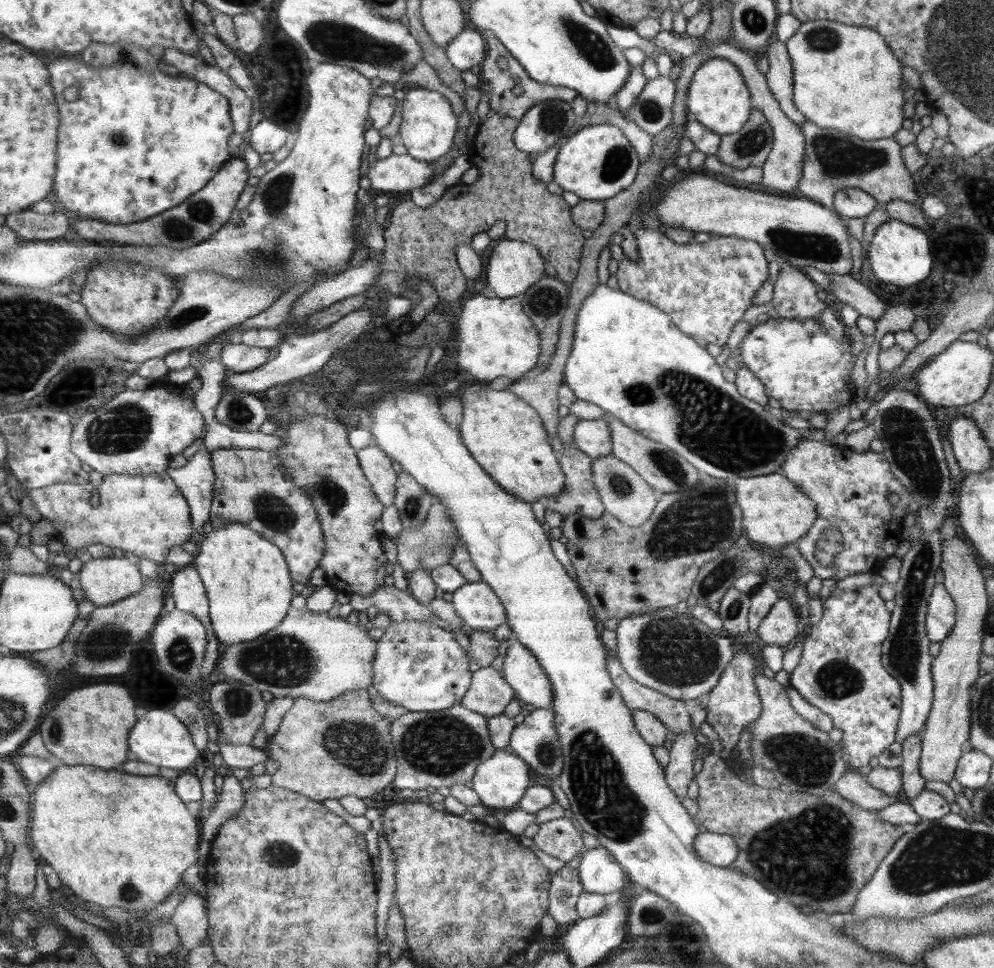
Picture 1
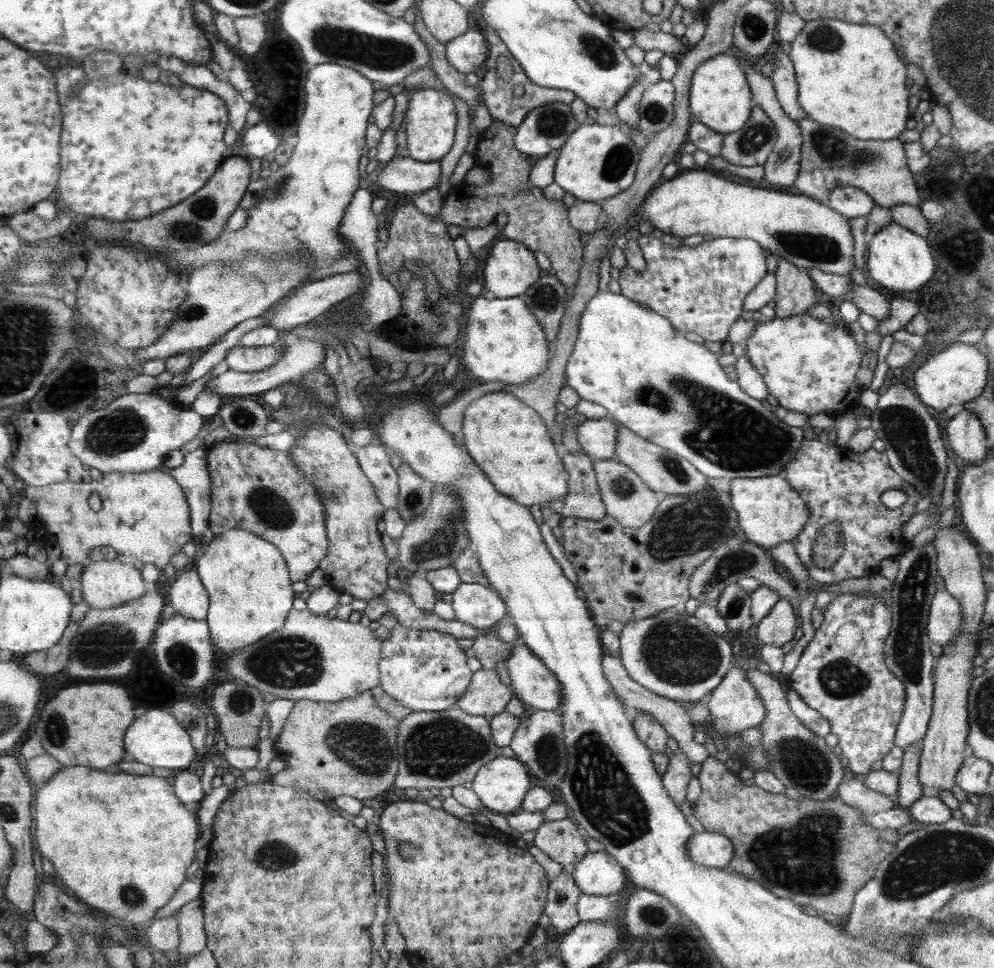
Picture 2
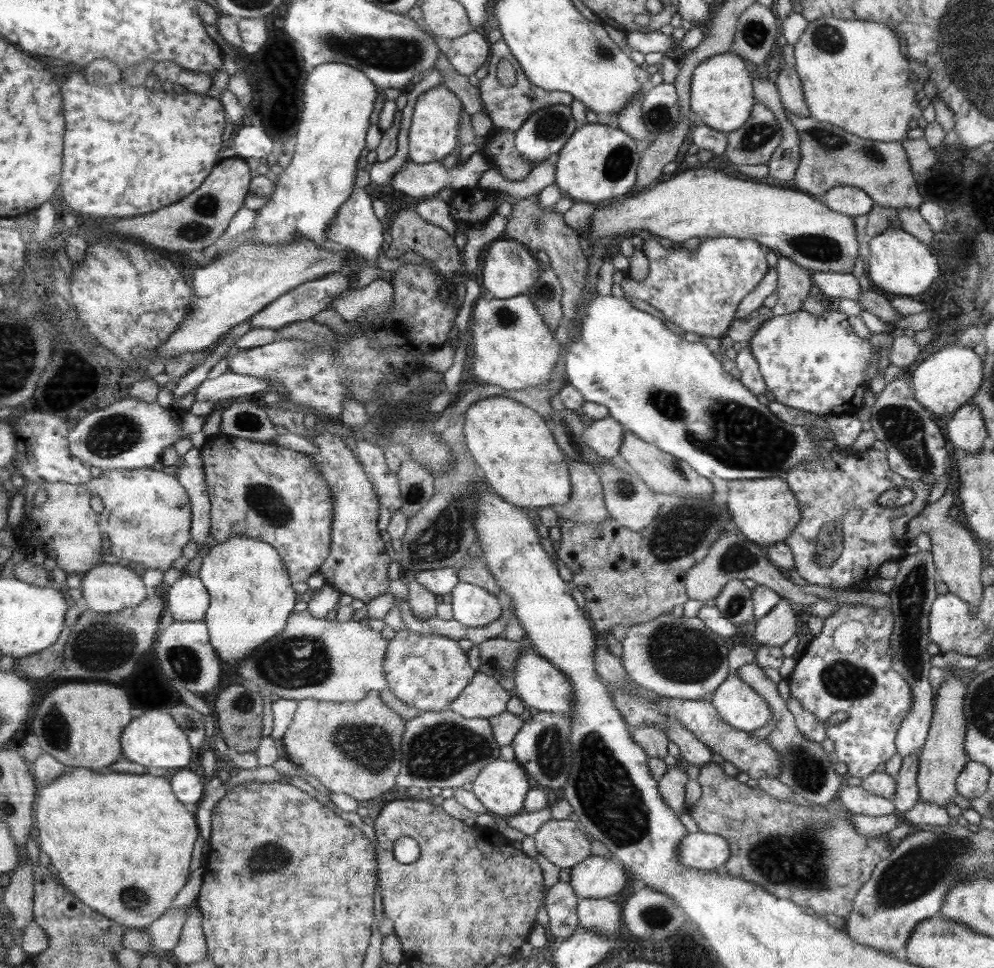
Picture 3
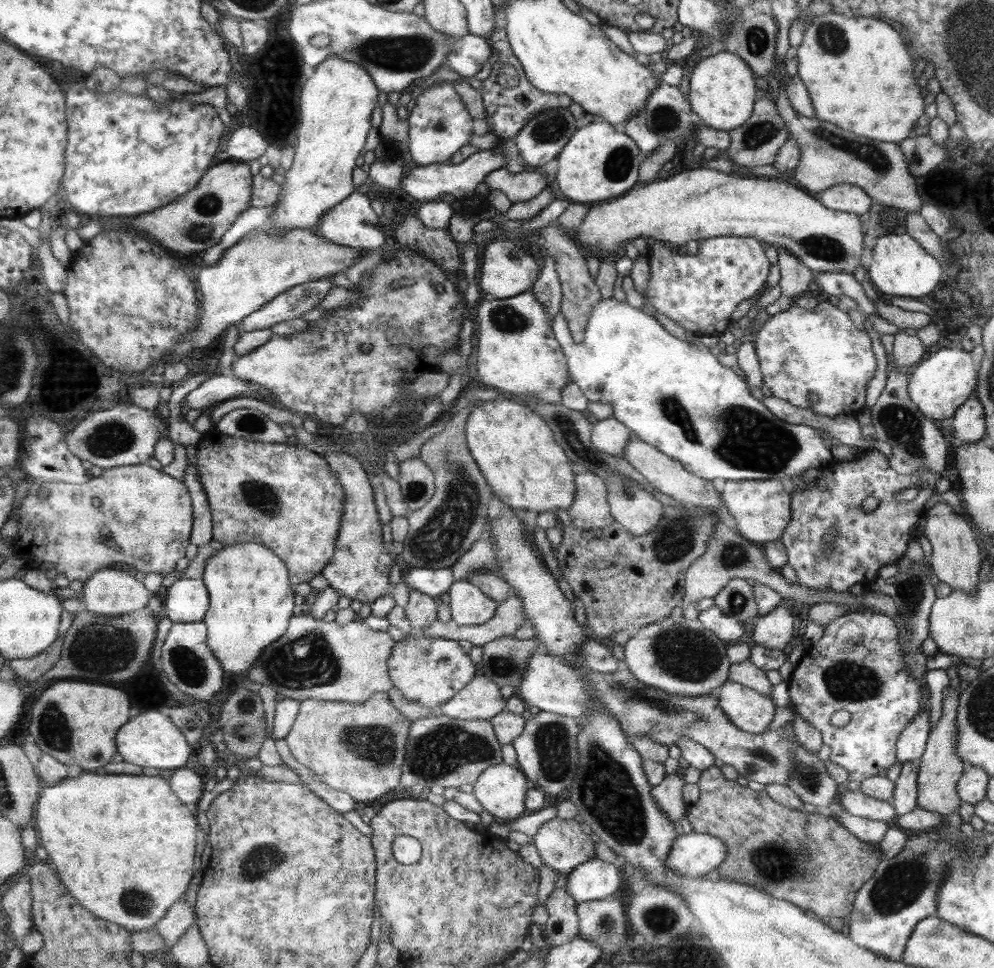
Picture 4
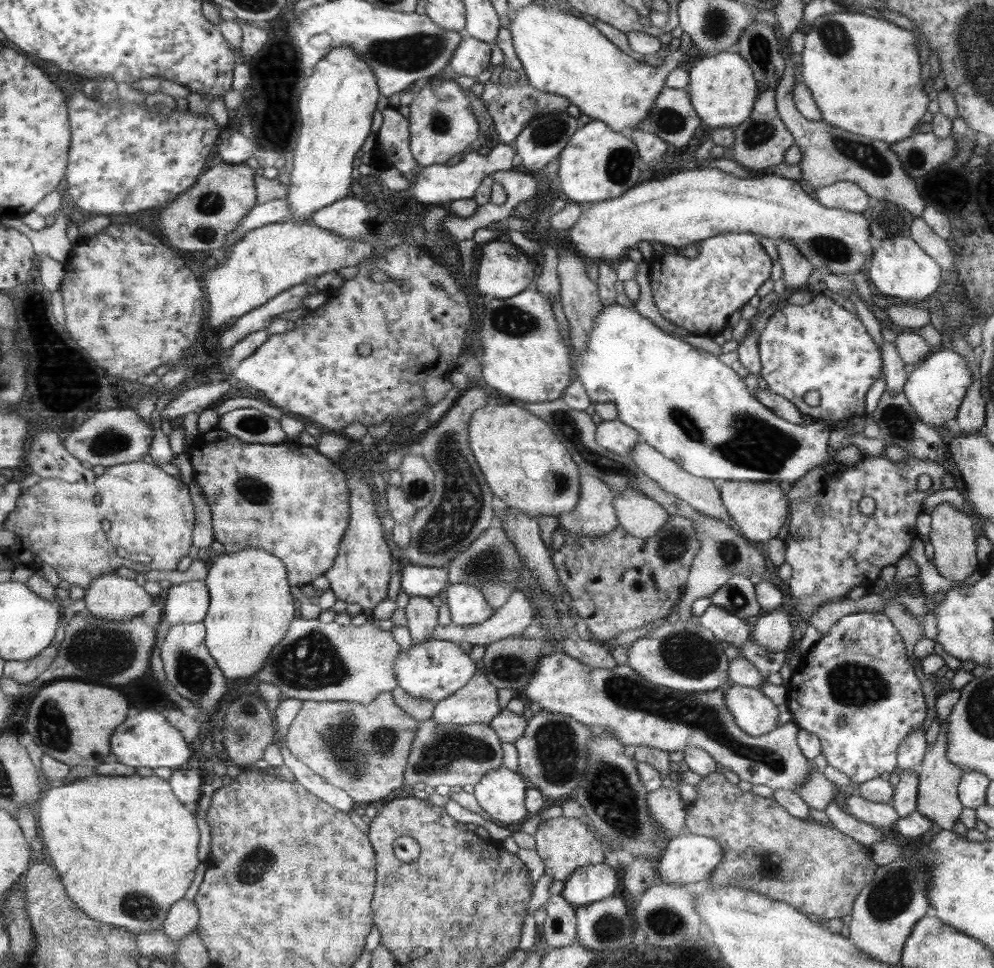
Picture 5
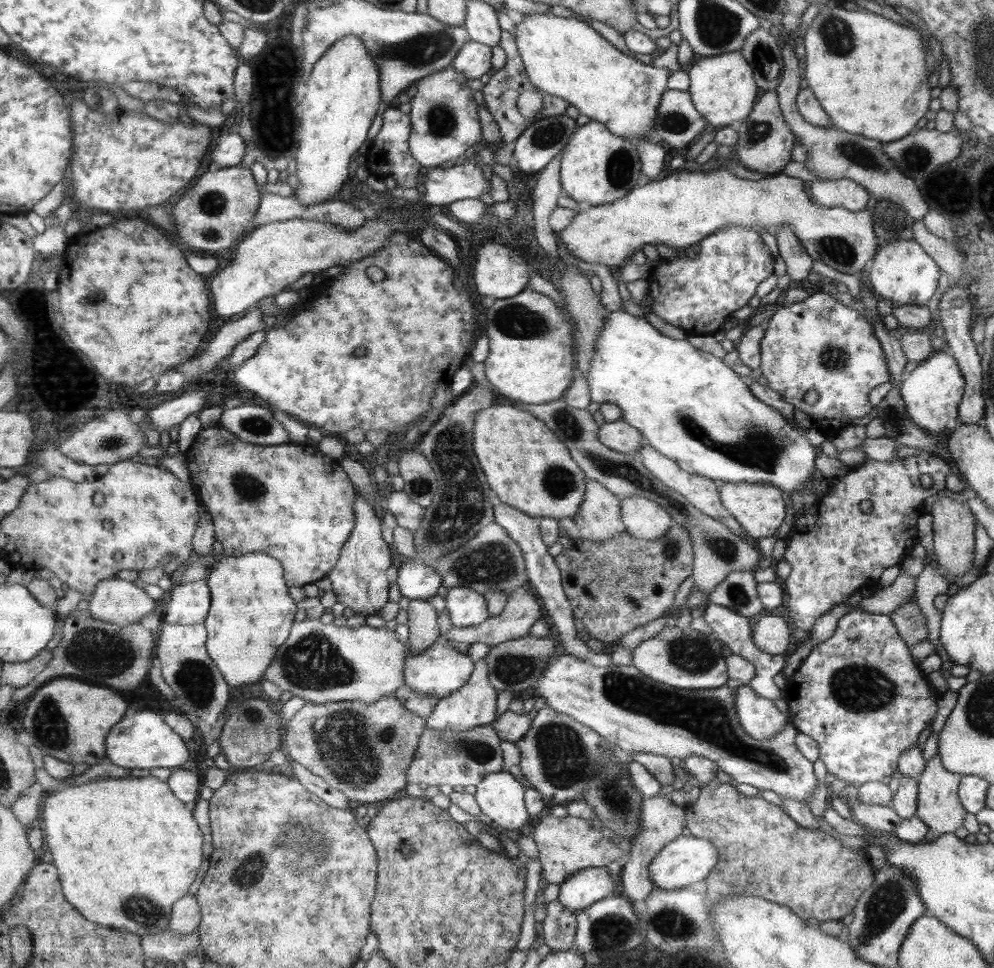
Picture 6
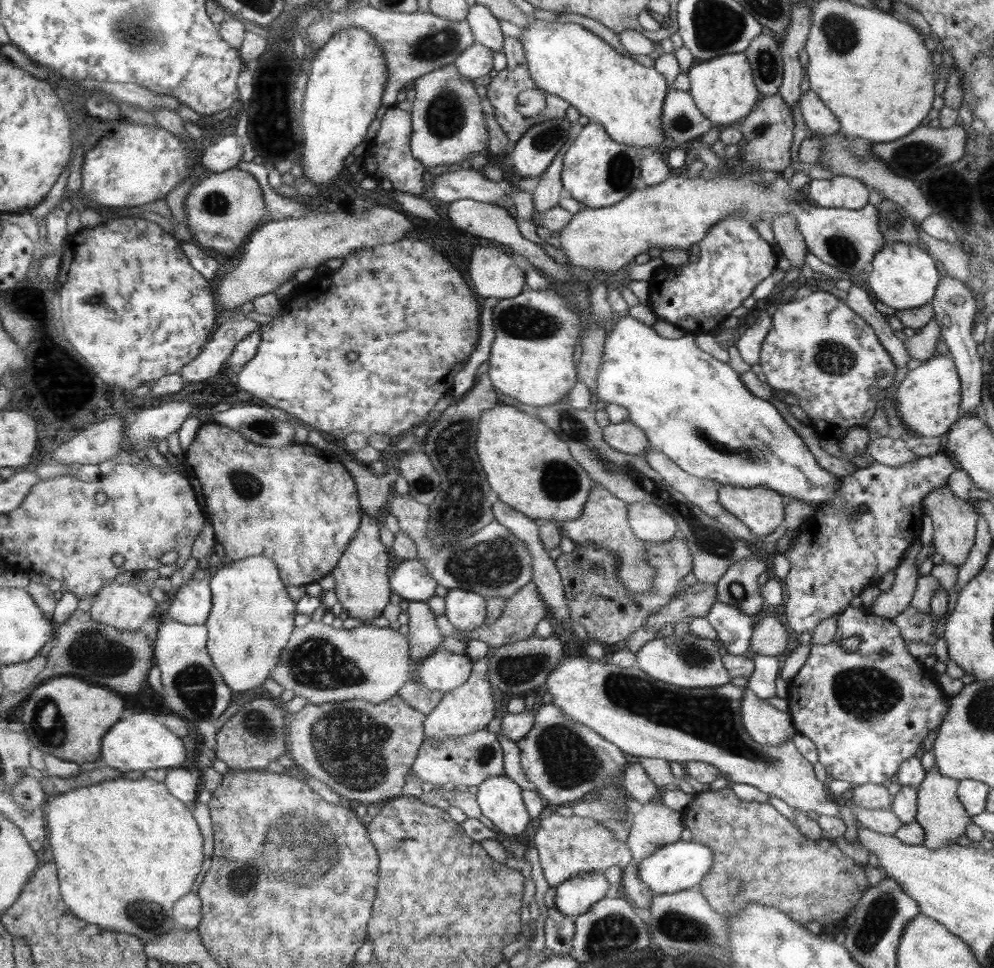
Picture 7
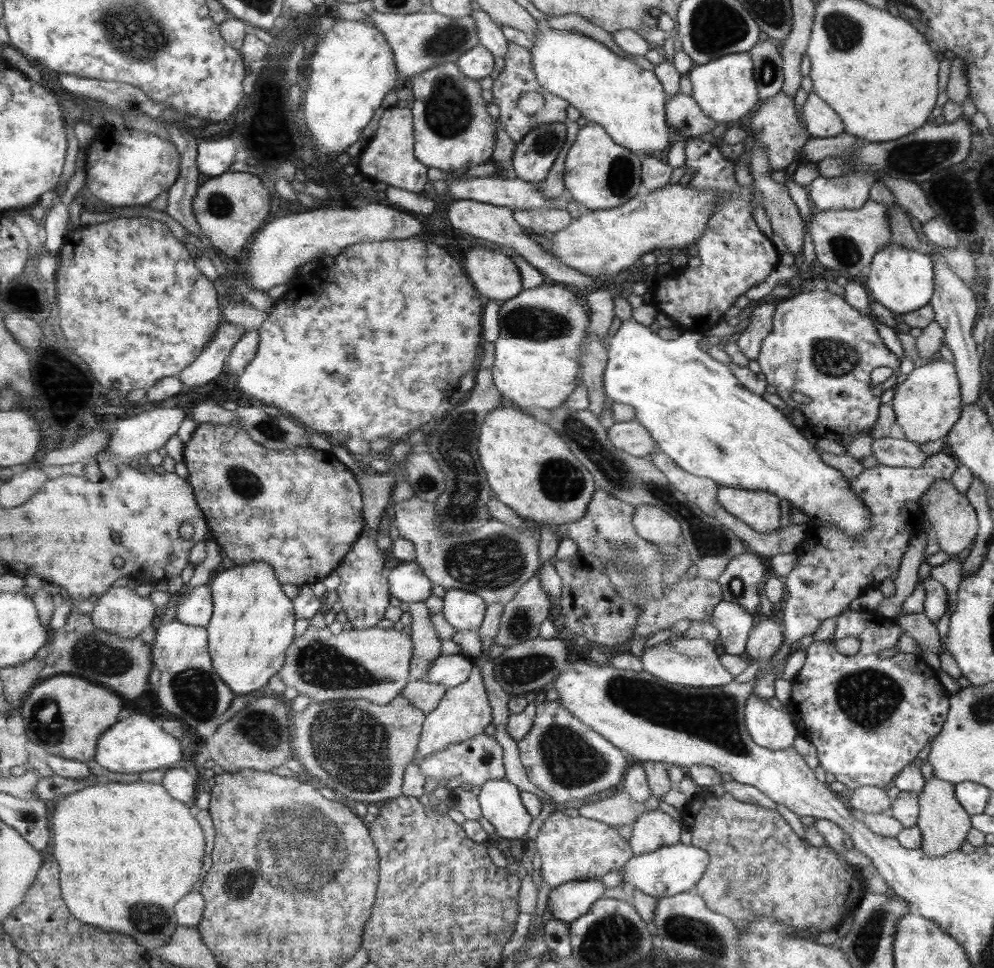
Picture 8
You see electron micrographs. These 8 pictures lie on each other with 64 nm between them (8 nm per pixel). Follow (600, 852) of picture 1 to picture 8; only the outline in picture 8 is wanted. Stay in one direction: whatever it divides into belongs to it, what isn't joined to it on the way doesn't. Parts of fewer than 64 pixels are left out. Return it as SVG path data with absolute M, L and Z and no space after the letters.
M572 880L549 893L548 904L552 916L564 922L574 922L590 910L593 902L603 897L606 887L601 880Z

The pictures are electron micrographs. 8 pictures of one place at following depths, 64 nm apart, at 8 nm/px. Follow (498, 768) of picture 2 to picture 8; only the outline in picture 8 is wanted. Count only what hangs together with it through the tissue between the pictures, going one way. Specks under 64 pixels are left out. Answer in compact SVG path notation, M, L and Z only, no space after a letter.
M505 778L485 782L477 795L481 811L505 840L518 840L528 833L533 818L522 802L517 786Z

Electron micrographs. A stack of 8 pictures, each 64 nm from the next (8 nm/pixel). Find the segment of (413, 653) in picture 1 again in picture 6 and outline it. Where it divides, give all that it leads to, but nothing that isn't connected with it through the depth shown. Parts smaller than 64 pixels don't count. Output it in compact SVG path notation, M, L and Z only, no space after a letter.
M437 641L418 654L408 654L405 660L403 675L404 686L412 688L418 694L436 696L442 699L459 690L470 678L475 662L464 653L448 646L447 641Z

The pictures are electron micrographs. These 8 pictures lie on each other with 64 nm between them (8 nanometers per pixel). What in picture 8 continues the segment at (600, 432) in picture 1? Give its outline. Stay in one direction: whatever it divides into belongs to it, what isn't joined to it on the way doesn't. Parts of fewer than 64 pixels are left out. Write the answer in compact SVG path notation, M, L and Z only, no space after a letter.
M638 421L615 422L607 429L612 444L635 457L649 458L657 450L656 441Z

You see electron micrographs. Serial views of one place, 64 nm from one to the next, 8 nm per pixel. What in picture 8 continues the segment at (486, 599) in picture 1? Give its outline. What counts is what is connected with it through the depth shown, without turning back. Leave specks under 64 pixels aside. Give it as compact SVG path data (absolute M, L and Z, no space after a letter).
M448 589L443 598L442 613L457 631L478 632L486 607L487 603L477 594Z

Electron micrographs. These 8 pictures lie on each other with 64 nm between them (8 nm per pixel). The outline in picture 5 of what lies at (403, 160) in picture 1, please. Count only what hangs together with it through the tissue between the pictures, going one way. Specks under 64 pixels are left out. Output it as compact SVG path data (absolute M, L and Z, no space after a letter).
M500 143L496 147L489 150L487 155L480 155L478 151L469 150L462 160L455 165L432 164L423 167L422 171L415 172L410 176L412 190L418 202L422 202L424 206L442 205L450 202L450 200L472 199L482 179L490 172L498 170L511 170L512 160L515 155L514 145Z

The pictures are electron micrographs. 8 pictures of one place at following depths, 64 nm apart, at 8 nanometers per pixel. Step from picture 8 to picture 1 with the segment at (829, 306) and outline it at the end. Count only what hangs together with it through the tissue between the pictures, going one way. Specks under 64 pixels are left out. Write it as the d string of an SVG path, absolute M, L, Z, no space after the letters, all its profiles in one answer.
M768 319L766 322L754 323L754 328L746 335L740 349L738 361L747 366L765 386L769 398L776 398L781 408L788 411L820 413L834 410L838 406L850 405L855 399L856 387L852 382L852 368L855 365L852 358L851 343L844 339L833 338L826 327L816 319Z

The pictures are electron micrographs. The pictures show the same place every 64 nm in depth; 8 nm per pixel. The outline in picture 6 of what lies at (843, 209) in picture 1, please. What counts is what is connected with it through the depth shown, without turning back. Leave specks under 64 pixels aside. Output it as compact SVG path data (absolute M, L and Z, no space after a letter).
M849 178L813 180L808 188L814 203L827 208L840 207L852 212L866 209L871 197L863 186Z

